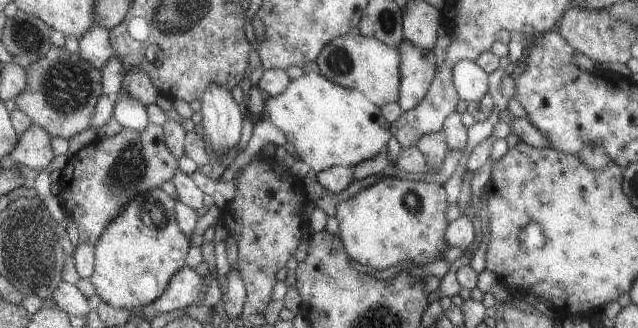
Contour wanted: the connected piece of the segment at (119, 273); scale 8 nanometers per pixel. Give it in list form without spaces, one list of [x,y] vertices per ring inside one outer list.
[[[154,188],[130,204],[126,204],[126,208],[118,214],[118,217],[110,220],[94,247],[94,272],[90,276],[95,292],[102,301],[129,311],[137,307],[144,308],[165,292],[174,274],[185,266],[190,240],[184,236],[185,231],[177,221],[176,204],[177,200],[163,189]]]

